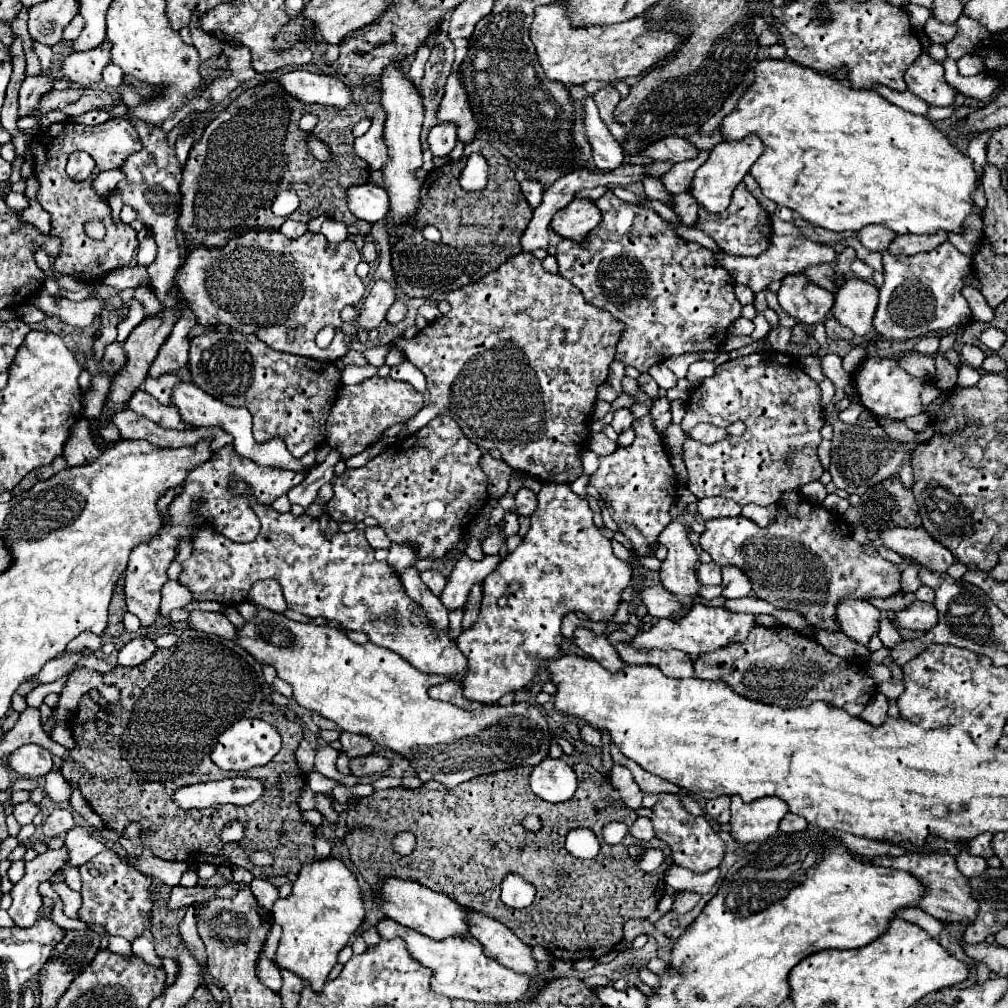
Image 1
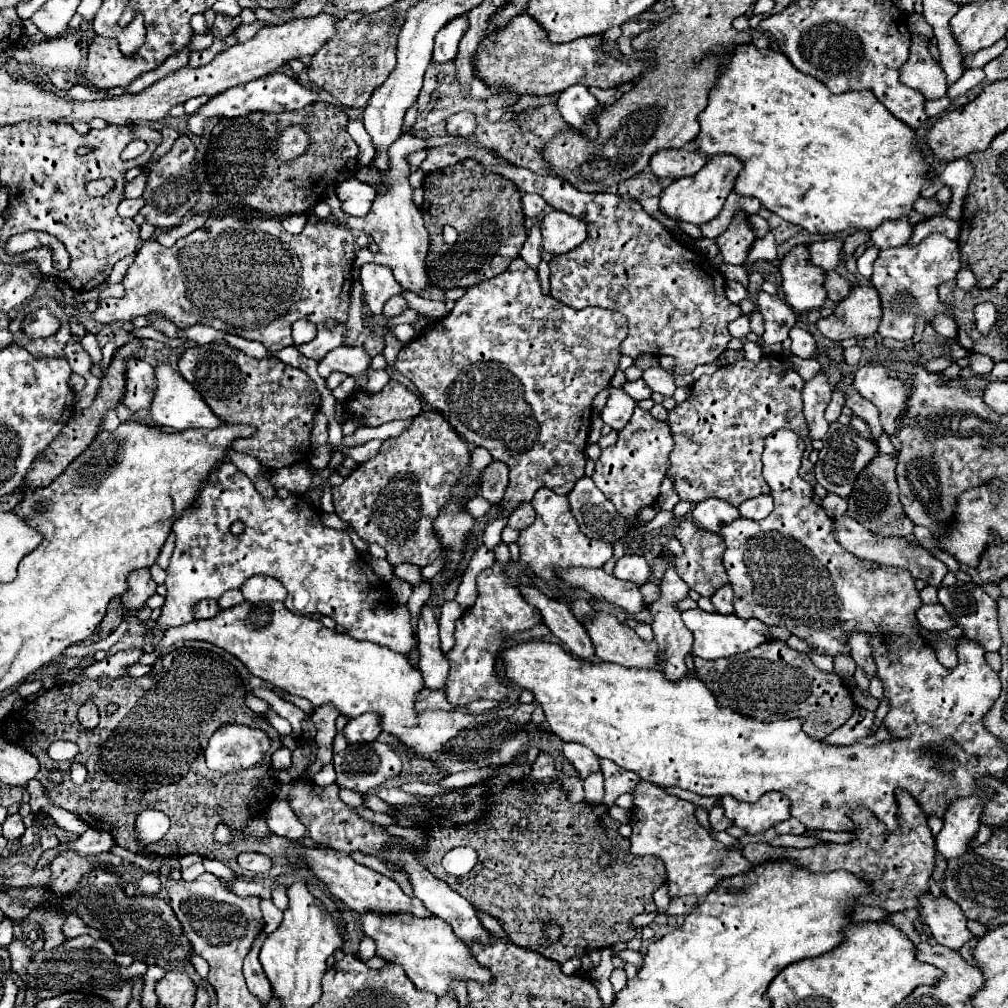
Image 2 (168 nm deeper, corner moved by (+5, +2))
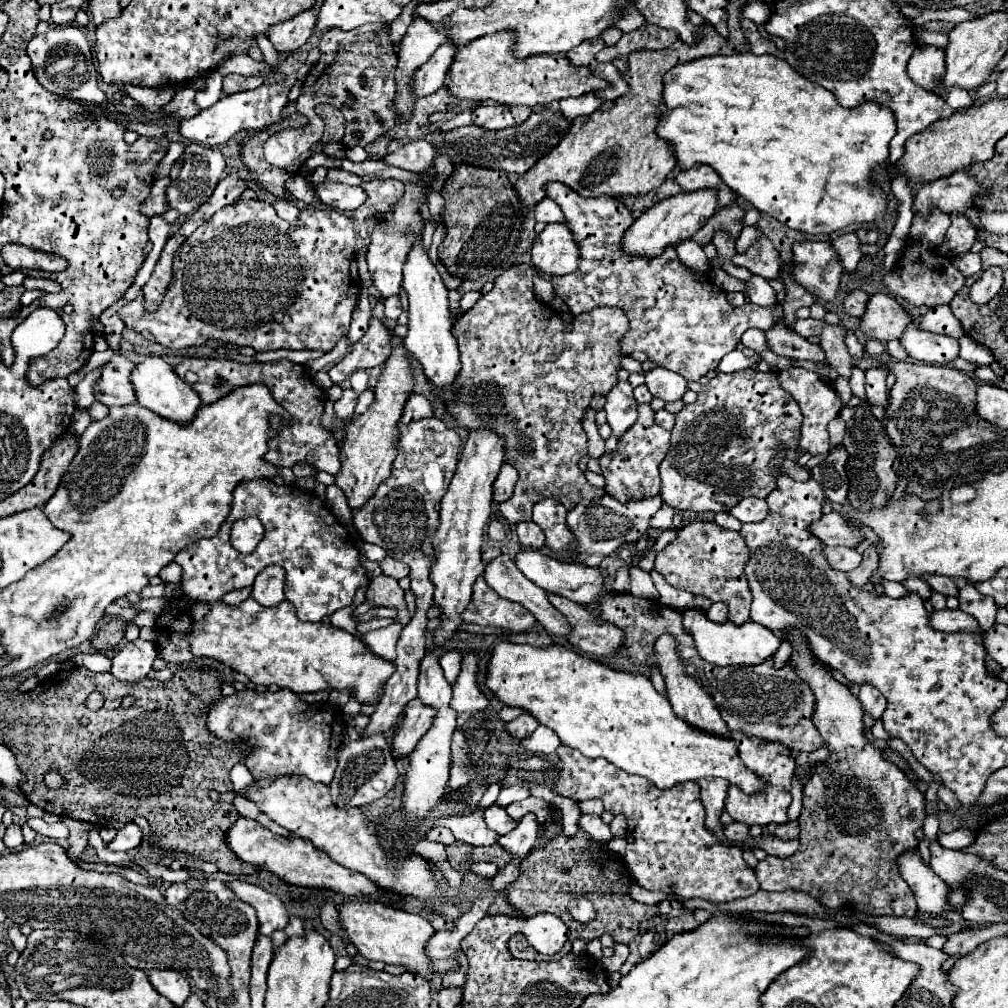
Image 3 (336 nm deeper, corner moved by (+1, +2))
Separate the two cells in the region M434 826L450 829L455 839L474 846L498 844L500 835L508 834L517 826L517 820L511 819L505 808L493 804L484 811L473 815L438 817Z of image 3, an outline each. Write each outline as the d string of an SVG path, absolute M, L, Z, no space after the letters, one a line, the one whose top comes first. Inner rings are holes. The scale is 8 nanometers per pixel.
M496 804L484 809L484 812L483 817L486 826L498 835L508 834L517 826L517 820L511 819L505 808L496 806Z
M476 811L473 815L438 817L434 826L450 829L455 839L474 846L491 846L498 844L499 836L486 826L484 811Z

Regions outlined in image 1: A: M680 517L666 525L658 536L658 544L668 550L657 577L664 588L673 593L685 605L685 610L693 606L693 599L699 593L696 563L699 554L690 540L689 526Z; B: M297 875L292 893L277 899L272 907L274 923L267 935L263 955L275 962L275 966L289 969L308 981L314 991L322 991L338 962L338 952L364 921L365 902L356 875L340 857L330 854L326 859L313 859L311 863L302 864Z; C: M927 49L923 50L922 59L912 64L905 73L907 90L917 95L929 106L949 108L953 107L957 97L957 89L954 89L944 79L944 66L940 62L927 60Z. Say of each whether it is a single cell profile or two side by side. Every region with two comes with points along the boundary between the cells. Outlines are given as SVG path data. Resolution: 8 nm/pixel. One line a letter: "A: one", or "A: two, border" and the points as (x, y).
A: one
B: two, border (274, 923), (280, 927), (280, 937), (275, 950), (275, 961)
C: one

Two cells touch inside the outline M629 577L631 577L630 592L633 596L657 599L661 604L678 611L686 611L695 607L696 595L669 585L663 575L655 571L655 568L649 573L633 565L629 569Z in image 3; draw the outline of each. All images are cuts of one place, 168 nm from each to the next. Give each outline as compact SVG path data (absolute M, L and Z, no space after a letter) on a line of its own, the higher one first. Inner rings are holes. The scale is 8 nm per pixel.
M633 565L631 569L629 569L629 577L631 577L631 595L652 600L659 598L658 591L653 584L649 572L643 571L643 569L637 565Z
M655 568L650 572L653 584L655 585L658 596L658 602L665 606L672 607L678 611L686 611L695 607L695 596L689 591L684 591L673 587L665 581L661 573L655 571Z

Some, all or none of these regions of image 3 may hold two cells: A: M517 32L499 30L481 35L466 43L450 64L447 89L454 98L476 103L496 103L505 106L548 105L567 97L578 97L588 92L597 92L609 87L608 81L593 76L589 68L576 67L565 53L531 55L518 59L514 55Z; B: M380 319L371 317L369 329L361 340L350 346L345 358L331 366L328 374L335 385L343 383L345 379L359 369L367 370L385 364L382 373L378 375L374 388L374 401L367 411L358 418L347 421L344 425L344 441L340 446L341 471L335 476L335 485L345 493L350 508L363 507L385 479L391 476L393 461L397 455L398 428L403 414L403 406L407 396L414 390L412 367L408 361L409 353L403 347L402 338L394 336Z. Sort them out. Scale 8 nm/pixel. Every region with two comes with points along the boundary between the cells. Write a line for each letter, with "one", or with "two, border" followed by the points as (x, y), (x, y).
A: one
B: two, border (393, 335), (390, 338), (390, 354), (384, 363)

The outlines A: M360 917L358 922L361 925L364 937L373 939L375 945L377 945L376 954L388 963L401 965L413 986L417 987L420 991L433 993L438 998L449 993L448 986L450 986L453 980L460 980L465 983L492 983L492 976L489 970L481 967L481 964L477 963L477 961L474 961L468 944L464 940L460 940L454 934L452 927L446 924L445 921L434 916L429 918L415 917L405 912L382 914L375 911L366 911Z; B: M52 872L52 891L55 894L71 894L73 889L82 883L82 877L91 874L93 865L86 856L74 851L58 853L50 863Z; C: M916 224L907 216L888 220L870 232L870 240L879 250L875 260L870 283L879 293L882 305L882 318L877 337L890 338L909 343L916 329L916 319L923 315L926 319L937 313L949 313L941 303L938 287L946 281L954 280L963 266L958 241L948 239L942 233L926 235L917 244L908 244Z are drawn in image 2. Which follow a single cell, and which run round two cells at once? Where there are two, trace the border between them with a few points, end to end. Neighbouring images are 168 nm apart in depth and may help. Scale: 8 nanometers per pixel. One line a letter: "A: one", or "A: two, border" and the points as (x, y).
A: one
B: one
C: two, border (907, 244), (889, 246), (880, 250)

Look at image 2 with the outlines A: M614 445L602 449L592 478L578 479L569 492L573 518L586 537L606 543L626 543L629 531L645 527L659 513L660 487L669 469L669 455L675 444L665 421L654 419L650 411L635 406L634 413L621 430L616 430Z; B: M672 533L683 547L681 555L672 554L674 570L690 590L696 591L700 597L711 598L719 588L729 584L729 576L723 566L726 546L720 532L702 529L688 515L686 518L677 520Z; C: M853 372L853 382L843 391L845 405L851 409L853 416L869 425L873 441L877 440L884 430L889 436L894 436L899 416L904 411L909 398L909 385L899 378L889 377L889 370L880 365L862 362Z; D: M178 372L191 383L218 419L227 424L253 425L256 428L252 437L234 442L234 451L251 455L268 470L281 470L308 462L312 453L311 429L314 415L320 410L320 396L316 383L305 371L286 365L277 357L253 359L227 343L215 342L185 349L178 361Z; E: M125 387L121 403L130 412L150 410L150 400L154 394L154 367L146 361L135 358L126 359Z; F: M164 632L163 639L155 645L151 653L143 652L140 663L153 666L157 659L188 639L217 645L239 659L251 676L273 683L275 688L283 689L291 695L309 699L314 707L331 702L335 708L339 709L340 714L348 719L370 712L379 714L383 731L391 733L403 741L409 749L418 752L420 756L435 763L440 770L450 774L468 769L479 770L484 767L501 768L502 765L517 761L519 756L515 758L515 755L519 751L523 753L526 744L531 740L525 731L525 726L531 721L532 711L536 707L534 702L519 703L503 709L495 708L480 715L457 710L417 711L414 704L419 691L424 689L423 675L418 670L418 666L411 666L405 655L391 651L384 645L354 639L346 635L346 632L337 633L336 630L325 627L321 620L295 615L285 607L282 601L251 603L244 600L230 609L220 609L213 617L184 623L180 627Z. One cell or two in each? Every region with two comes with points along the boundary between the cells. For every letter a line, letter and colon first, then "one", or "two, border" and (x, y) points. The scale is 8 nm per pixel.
A: two, border (592, 477), (594, 484), (626, 518), (632, 519), (646, 505), (657, 502)
B: one
C: two, border (851, 383), (877, 409), (879, 422), (884, 429)
D: one
E: one
F: one

